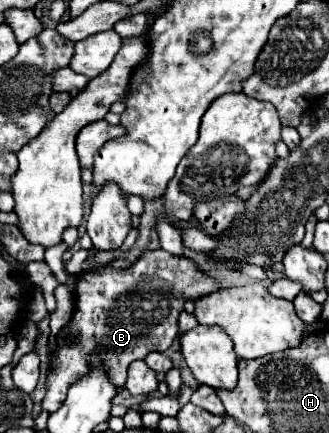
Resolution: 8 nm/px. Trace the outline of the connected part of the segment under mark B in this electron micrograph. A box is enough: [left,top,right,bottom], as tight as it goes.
[42,249,220,413]

